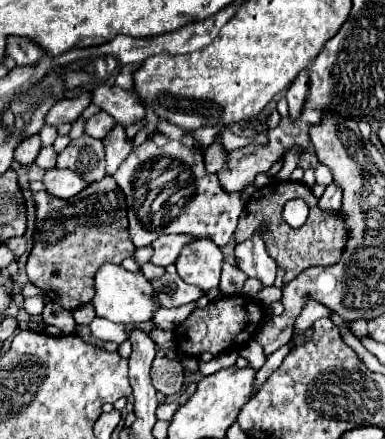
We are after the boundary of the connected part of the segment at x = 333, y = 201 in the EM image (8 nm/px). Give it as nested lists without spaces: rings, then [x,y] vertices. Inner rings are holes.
[[[330,183],[324,191],[324,195],[320,197],[318,205],[320,205],[320,209],[326,209],[326,211],[338,211],[340,209],[340,199],[342,199],[340,187],[336,183]]]

